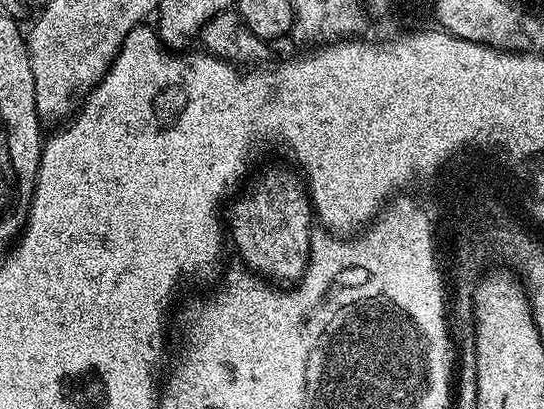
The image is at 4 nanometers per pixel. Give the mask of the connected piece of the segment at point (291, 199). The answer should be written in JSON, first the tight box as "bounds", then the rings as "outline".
{"bounds":[233,170,311,284],"outline":[[[273,170],[263,175],[257,187],[233,206],[233,238],[246,262],[242,263],[252,273],[277,284],[296,283],[309,262],[311,203],[302,179],[294,174]]]}

